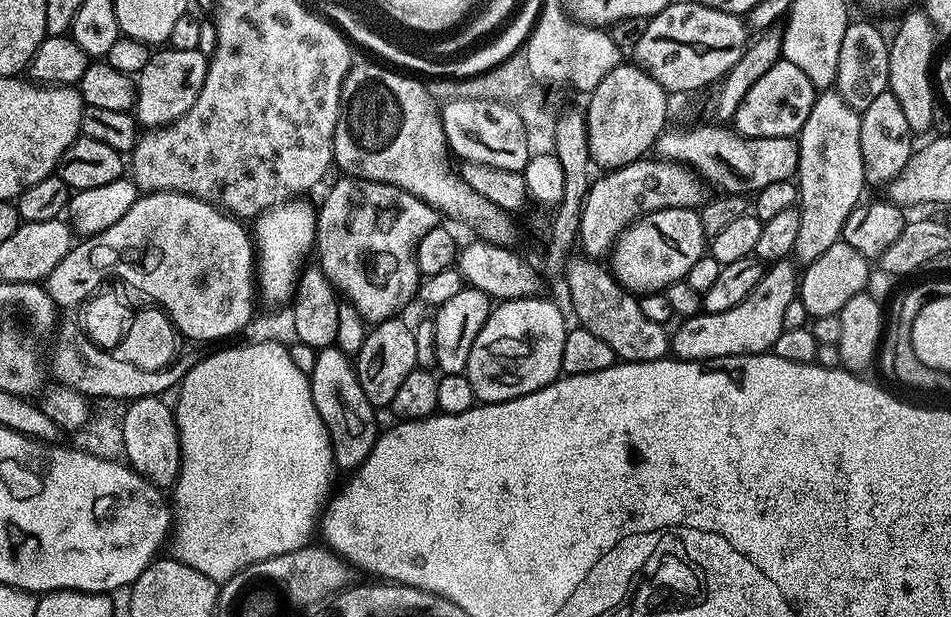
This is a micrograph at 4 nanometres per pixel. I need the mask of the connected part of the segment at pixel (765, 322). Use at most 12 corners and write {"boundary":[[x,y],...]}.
{"boundary":[[775,261],[738,306],[681,319],[677,360],[758,356],[784,332],[801,273]]}

